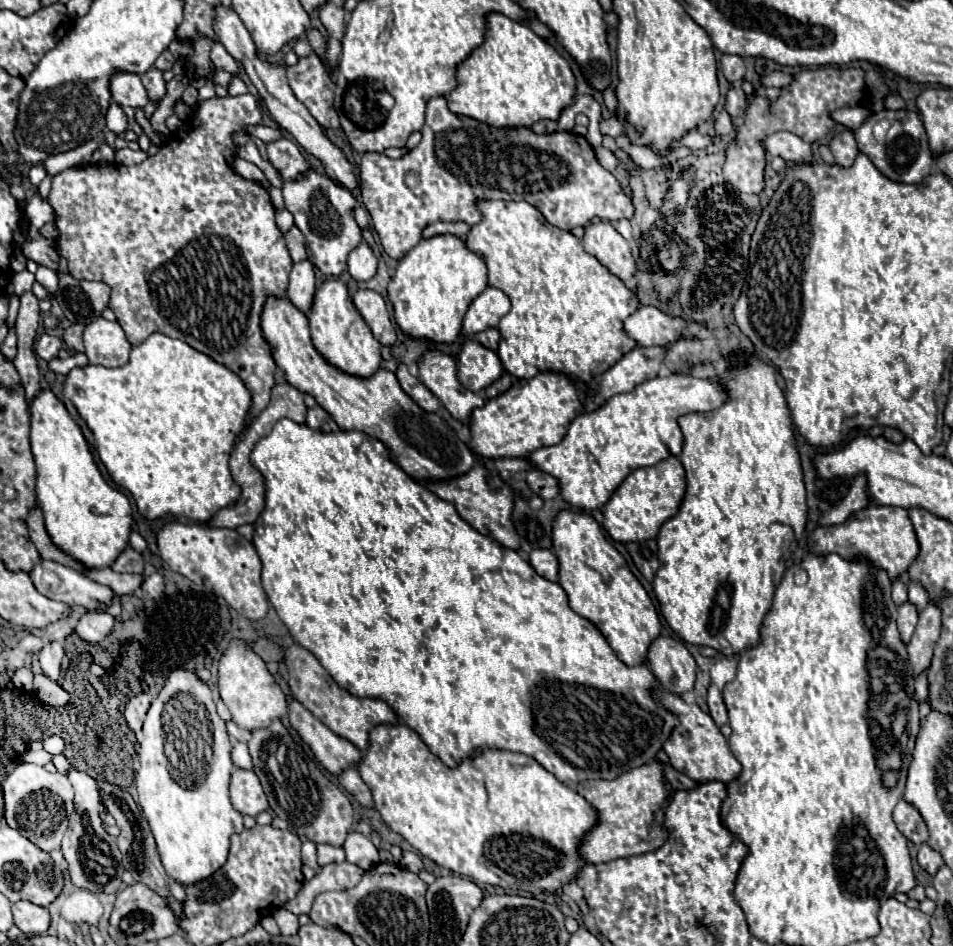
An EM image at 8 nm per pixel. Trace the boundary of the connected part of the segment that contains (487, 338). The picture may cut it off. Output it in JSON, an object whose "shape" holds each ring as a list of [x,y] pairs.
{"shape":[[[487,329],[487,331],[477,333],[475,339],[477,339],[483,347],[487,347],[487,349],[491,349],[491,351],[497,351],[497,345],[499,345],[499,331],[497,331],[497,329]]]}

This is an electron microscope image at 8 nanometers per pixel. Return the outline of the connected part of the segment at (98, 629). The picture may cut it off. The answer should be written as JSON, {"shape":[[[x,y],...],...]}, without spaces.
{"shape":[[[87,613],[75,627],[75,633],[87,643],[99,643],[113,629],[115,617],[109,613]]]}

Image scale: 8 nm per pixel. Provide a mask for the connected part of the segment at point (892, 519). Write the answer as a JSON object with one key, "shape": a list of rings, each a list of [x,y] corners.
{"shape":[[[865,507],[849,517],[845,525],[829,525],[829,527],[817,527],[809,537],[809,549],[819,555],[827,553],[839,553],[845,559],[851,559],[853,555],[861,555],[875,563],[877,567],[887,569],[889,577],[895,579],[903,571],[911,567],[911,563],[917,559],[919,543],[917,535],[913,531],[913,523],[909,519],[909,513],[901,507]]]}

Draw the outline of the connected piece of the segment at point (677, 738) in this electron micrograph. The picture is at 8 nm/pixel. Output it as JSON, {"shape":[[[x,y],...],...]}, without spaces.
{"shape":[[[661,687],[655,691],[655,697],[659,699],[659,703],[663,707],[667,707],[669,711],[673,711],[679,717],[679,725],[673,729],[671,739],[663,747],[671,765],[679,773],[691,777],[697,783],[721,781],[727,785],[727,783],[735,781],[741,773],[741,763],[731,755],[727,739],[721,735],[719,727],[713,723],[713,719],[707,713],[703,713],[697,705],[689,705],[679,695],[673,695]]]}

